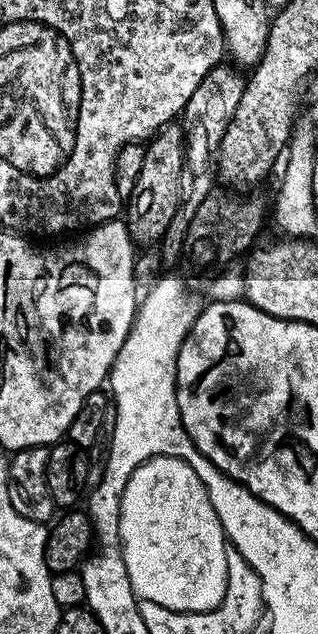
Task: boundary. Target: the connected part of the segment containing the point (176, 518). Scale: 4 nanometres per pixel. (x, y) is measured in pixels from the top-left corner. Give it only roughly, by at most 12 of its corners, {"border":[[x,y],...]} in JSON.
{"border":[[185,460],[135,468],[119,538],[137,599],[205,613],[228,539]]}

